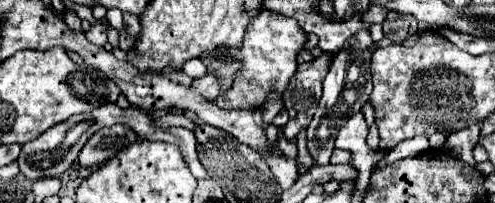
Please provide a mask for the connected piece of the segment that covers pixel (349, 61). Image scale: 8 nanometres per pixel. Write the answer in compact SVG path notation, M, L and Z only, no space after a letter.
M342 48L340 52L336 52L330 72L324 78L324 94L320 98L318 110L308 126L308 152L314 160L314 164L328 164L330 162L336 132L346 124L346 120L352 114L360 112L360 108L368 102L370 92L372 92L370 54L372 52L364 52L364 50L356 50L356 48Z

